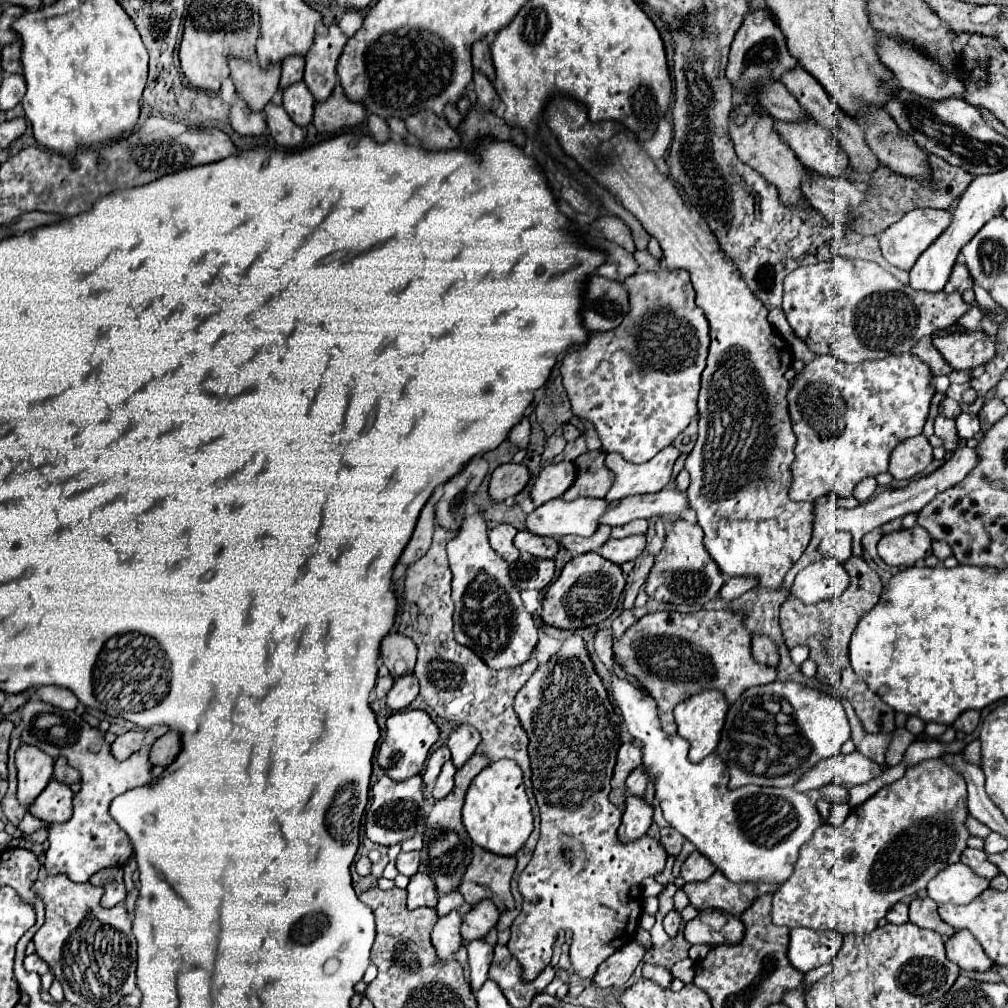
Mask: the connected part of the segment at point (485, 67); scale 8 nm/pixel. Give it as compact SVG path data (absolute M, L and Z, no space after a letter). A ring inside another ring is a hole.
M486 38L474 42L474 46L472 46L472 64L474 64L476 70L486 74L490 80L494 80L494 66L492 66L492 58L490 58Z

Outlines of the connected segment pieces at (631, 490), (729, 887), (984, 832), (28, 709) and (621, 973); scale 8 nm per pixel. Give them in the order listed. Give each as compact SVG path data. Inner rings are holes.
M674 446L664 448L644 464L626 462L618 452L606 454L606 466L614 474L614 482L612 490L604 496L604 500L612 502L634 494L654 494L662 490L670 480L676 458L678 450Z
M716 870L708 880L684 884L682 890L688 894L690 904L700 912L712 908L740 916L746 908L754 904L756 898L772 894L776 888L768 884L736 884L730 880L726 882L726 876Z
M970 815L966 820L965 826L971 836L985 838L986 836L988 836L988 834L991 833L991 830L986 825L978 822L978 820L972 818L972 816Z
M32 698L30 702L24 704L22 708L22 742L24 744L32 744L32 746L38 746L40 750L44 750L46 754L50 754L52 758L58 758L58 756L64 756L68 760L68 764L72 768L76 768L80 774L82 774L82 788L80 792L74 796L74 816L66 822L66 824L52 824L48 828L48 842L50 842L50 848L46 852L46 862L44 862L44 868L50 876L54 874L68 874L70 880L74 882L88 882L88 878L92 874L96 874L98 870L102 868L110 868L110 866L124 866L126 860L132 856L132 846L130 846L130 840L126 836L126 832L114 822L114 818L110 816L108 808L110 808L110 802L118 796L118 794L124 794L126 790L132 790L132 788L138 788L138 786L146 786L150 780L152 780L152 764L148 760L148 754L150 750L148 748L142 748L138 750L136 754L132 754L128 760L124 762L118 762L112 754L110 754L110 744L104 740L104 734L98 730L98 728L90 728L80 716L74 716L72 712L62 712L42 700L36 700ZM46 714L58 714L64 718L64 724L66 724L66 736L52 736L48 728L42 728L42 726L36 726L36 720L46 716Z
M630 942L626 946L622 946L620 950L616 950L610 958L606 958L594 978L592 984L598 988L620 988L628 982L628 978L632 976L632 972L636 970L636 966L642 962L644 956L644 948L638 942Z

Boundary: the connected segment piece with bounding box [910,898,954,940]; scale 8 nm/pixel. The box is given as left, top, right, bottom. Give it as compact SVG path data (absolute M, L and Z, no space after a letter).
M914 898L910 902L910 922L920 928L930 928L930 930L938 932L944 940L948 940L954 934L954 928L950 924L942 922L942 918L938 918L936 908L938 908L938 904L930 898Z

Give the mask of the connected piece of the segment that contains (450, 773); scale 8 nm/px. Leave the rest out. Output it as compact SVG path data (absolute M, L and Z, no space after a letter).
M448 760L448 762L442 766L442 770L440 770L440 774L438 774L438 780L434 782L434 788L432 788L432 796L434 796L436 800L440 800L440 798L444 798L446 794L450 794L450 790L454 788L454 772L456 772L456 766L452 764L452 760Z

